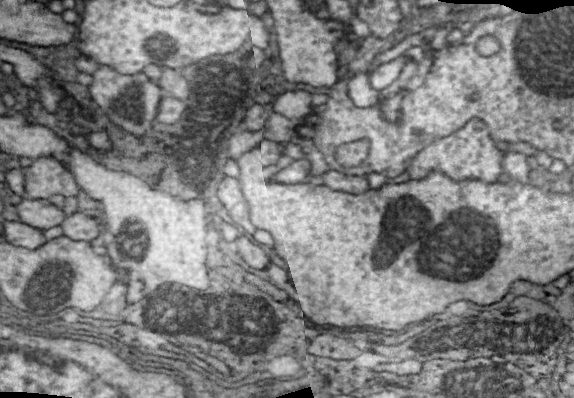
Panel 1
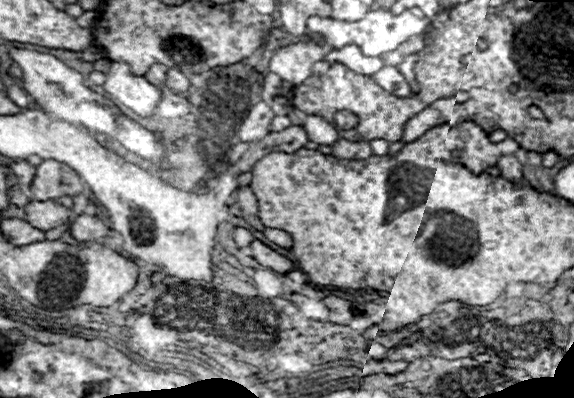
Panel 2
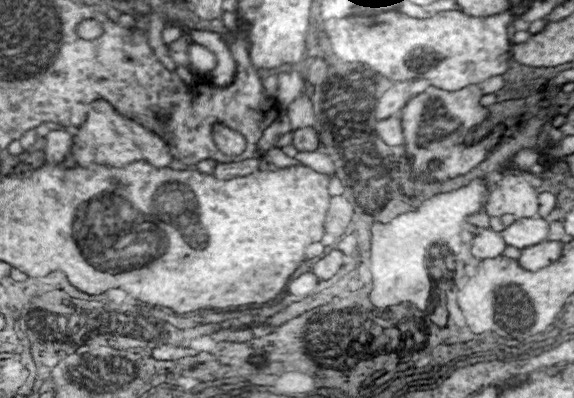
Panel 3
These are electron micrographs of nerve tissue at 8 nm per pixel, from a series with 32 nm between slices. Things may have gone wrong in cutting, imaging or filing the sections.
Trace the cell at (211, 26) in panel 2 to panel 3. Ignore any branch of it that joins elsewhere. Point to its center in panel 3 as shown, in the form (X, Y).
(457, 51)

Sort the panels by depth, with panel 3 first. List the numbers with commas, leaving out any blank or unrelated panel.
3, 1, 2

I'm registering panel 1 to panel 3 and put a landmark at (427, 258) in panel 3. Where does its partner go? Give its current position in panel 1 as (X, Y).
(146, 240)

